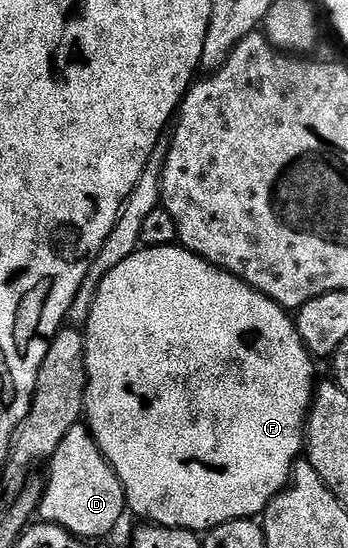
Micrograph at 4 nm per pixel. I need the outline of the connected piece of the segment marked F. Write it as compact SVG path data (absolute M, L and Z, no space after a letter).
M180 244L141 248L131 257L120 259L110 266L113 267L102 276L97 286L97 295L89 306L89 319L83 325L83 422L109 461L109 467L115 476L119 476L128 513L138 514L141 520L155 526L171 526L174 530L194 532L208 532L214 526L221 526L231 520L256 519L264 515L270 500L288 485L293 463L302 457L303 431L315 389L315 359L303 344L290 311L284 310L275 300L263 296L243 280L203 260Z

